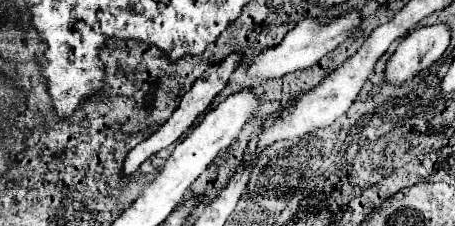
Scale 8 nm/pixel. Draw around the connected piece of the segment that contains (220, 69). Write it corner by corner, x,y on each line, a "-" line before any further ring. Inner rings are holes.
230,54
228,58
224,58
220,64
214,64
214,66
210,66
194,84
192,84
192,88
184,94
184,98
182,98
182,102
180,102
180,106
176,108
176,112
168,118
168,122
166,124
162,124
150,138
146,138
144,142
140,142
136,148
132,148
130,152
128,152
128,156
124,158
124,164
122,164
122,170
120,170
120,176
132,176
138,168
140,168
140,164
144,162
144,160
148,160
152,154
156,154
156,152
160,152
160,150
164,150
164,148
168,148
172,142
176,142
190,126
192,126
192,122
212,104
212,100
214,100
214,96
226,86
226,82
228,82
228,78
230,78
230,74
234,72
234,68
238,66
238,60
240,60
240,56
238,54

